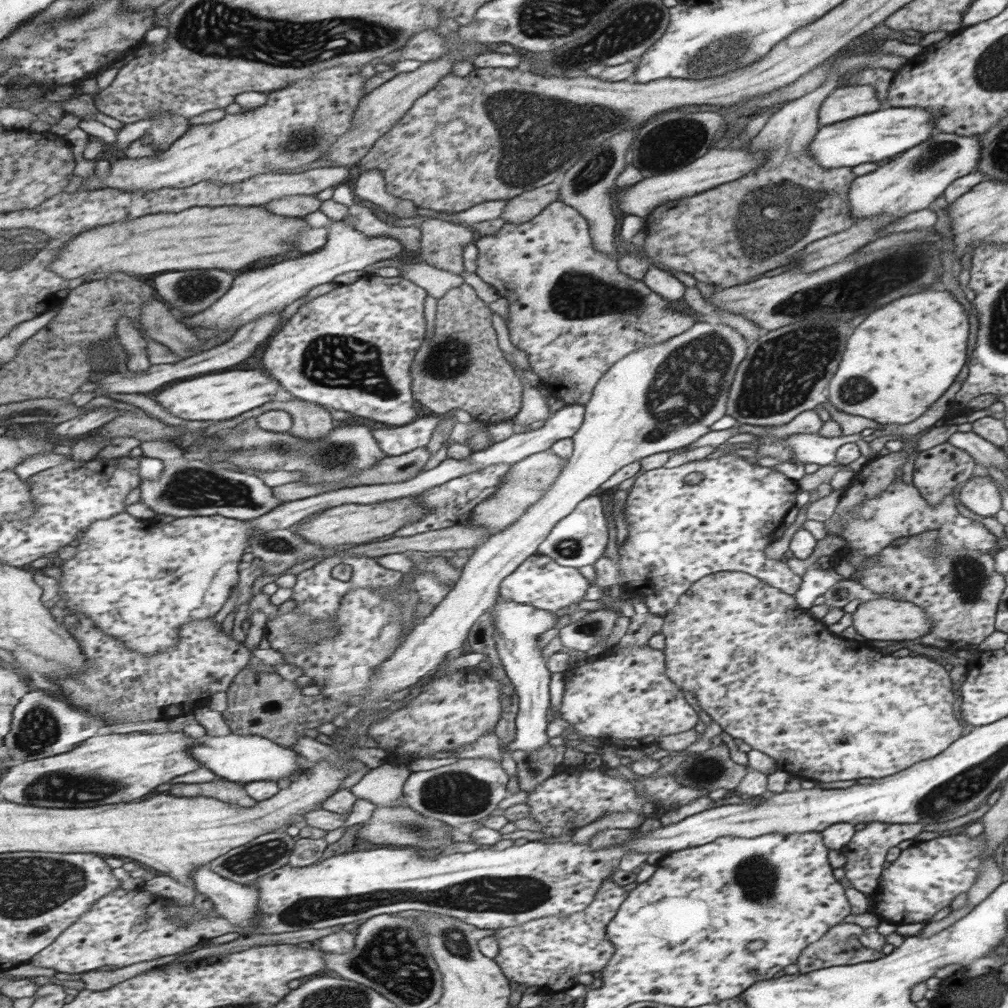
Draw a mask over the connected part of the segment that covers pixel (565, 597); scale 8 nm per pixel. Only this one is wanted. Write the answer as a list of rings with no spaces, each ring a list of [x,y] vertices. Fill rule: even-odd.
[[[537,553],[528,556],[512,574],[502,580],[498,592],[499,598],[505,601],[522,602],[540,610],[561,612],[573,602],[582,601],[589,585],[589,580],[582,576],[579,569],[562,566],[549,556]]]

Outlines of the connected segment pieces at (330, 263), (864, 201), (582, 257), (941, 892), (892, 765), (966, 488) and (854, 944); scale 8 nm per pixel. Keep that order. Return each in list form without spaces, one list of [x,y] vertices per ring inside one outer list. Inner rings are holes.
[[[320,210],[309,213],[304,216],[304,219],[310,227],[328,227],[331,230],[326,245],[304,257],[270,264],[264,270],[261,268],[242,274],[234,283],[234,288],[230,290],[230,294],[226,294],[218,304],[214,304],[212,308],[208,308],[206,312],[201,312],[198,316],[192,315],[186,320],[181,317],[183,323],[190,326],[191,329],[196,328],[196,326],[204,326],[204,328],[222,328],[222,330],[234,328],[236,330],[236,328],[242,328],[242,326],[260,320],[268,314],[286,310],[298,298],[305,298],[314,292],[316,286],[334,283],[340,274],[346,274],[352,270],[367,270],[369,264],[390,259],[404,250],[403,244],[393,236],[387,236],[387,234],[366,236],[358,232],[353,226],[348,226],[346,222],[336,222],[330,219]]]
[[[934,132],[926,141],[901,153],[896,160],[884,164],[870,174],[855,178],[847,198],[851,216],[858,221],[884,213],[899,218],[924,210],[946,190],[946,186],[952,184],[952,180],[975,171],[980,154],[982,147],[978,134]]]
[[[556,200],[552,204],[546,205],[546,208],[540,214],[537,214],[528,222],[523,222],[522,224],[504,223],[497,233],[481,238],[477,245],[481,251],[478,273],[482,276],[484,282],[498,288],[510,300],[511,309],[508,329],[511,343],[526,352],[530,363],[529,366],[541,378],[541,384],[544,389],[566,404],[576,403],[584,407],[591,401],[595,386],[606,376],[607,370],[612,368],[616,362],[622,360],[630,353],[634,353],[635,350],[668,341],[672,337],[678,337],[679,334],[696,325],[696,320],[692,316],[676,311],[673,304],[670,304],[664,297],[656,294],[653,290],[650,290],[642,280],[634,279],[631,275],[624,274],[620,268],[616,268],[616,260],[614,260],[616,255],[609,256],[609,254],[605,254],[603,250],[599,250],[595,246],[593,235],[591,234],[591,223],[575,207],[564,203],[562,200]]]
[[[963,831],[920,841],[906,847],[894,862],[885,866],[879,886],[872,894],[869,911],[892,924],[916,924],[930,920],[936,912],[950,906],[954,898],[968,892],[979,879],[987,847],[987,836],[982,833],[970,838]]]
[[[722,571],[719,573],[711,574],[708,577],[703,577],[702,580],[696,581],[688,590],[684,593],[682,597],[679,598],[676,606],[666,613],[663,617],[663,625],[661,628],[661,633],[665,636],[665,647],[663,648],[663,653],[666,655],[666,667],[668,670],[668,676],[679,686],[683,692],[693,692],[695,699],[697,700],[696,705],[701,710],[704,710],[708,716],[711,716],[711,720],[717,722],[723,732],[727,732],[733,738],[741,738],[744,743],[749,744],[752,749],[760,750],[764,754],[771,756],[775,762],[777,769],[779,770],[806,770],[806,778],[810,778],[812,781],[817,782],[838,782],[838,780],[858,780],[858,778],[872,778],[880,779],[887,776],[892,776],[893,774],[899,773],[901,770],[906,770],[909,766],[915,765],[918,762],[934,758],[936,755],[943,753],[944,750],[950,748],[954,740],[959,740],[962,737],[962,730],[968,730],[967,725],[962,726],[956,718],[954,718],[954,692],[952,692],[952,682],[950,682],[950,676],[948,672],[938,666],[936,662],[928,660],[926,656],[914,656],[907,655],[906,657],[900,657],[900,654],[889,653],[888,649],[879,649],[872,645],[872,641],[856,641],[852,638],[841,637],[840,634],[832,633],[832,626],[828,625],[828,622],[822,622],[821,618],[812,618],[812,613],[810,609],[802,609],[796,603],[794,595],[788,594],[785,591],[781,591],[779,588],[770,586],[768,583],[761,581],[759,578],[752,576],[751,574],[746,574],[742,571]]]
[[[989,476],[966,481],[960,490],[960,502],[968,510],[980,516],[995,516],[1001,510],[1002,500],[995,481]]]
[[[854,923],[833,926],[825,937],[802,952],[796,962],[799,973],[806,974],[829,966],[870,962],[884,956],[882,952],[864,947],[859,942],[860,934],[862,928]]]

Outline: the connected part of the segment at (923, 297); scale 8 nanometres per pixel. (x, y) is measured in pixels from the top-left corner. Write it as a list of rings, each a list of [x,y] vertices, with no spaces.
[[[930,290],[898,298],[872,312],[848,338],[837,371],[829,382],[828,401],[838,411],[868,418],[880,425],[908,424],[926,413],[962,372],[966,364],[966,338],[968,316],[952,294]]]

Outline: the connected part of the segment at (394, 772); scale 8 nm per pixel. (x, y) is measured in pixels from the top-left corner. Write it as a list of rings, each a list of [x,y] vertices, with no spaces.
[[[383,762],[377,768],[370,769],[349,791],[357,799],[370,800],[376,806],[397,806],[403,804],[403,786],[411,773],[405,763]]]

